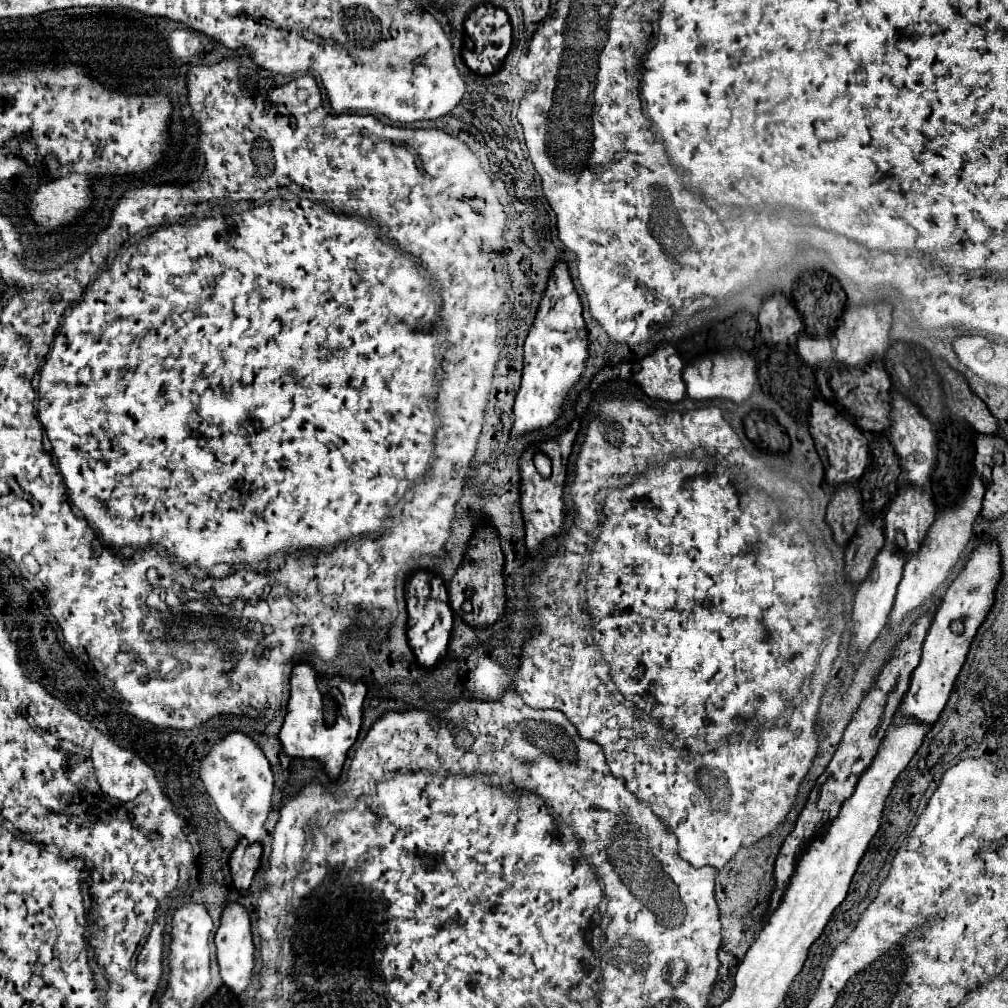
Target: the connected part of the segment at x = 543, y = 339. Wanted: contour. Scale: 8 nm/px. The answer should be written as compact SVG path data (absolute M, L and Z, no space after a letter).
M557 262L551 272L545 296L539 304L535 322L525 340L523 380L513 404L513 414L515 414L515 422L511 428L513 438L521 438L529 432L549 428L561 418L567 396L571 388L581 380L585 362L589 358L587 328L581 312L583 312L581 300L573 288L567 264Z

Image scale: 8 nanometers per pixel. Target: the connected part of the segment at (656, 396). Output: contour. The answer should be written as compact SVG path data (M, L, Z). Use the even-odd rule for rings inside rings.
M663 346L655 354L641 360L641 368L636 373L635 383L641 388L641 392L653 400L665 400L671 404L677 404L685 398L685 384L683 384L683 362L673 346Z

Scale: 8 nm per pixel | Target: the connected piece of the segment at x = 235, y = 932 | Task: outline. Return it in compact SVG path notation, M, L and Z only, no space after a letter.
M233 902L223 910L221 924L215 934L215 946L217 946L217 962L219 962L219 970L221 970L221 978L223 978L225 986L231 988L237 996L243 994L249 988L253 970L255 970L255 946L253 946L251 922L249 922L249 914L243 906Z

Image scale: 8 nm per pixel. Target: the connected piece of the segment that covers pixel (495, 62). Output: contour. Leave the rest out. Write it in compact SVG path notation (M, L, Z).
M481 6L465 20L465 30L473 40L473 48L463 48L465 64L481 76L491 76L501 70L505 56L509 54L513 36L511 24L503 20L503 14L493 10L491 6Z

